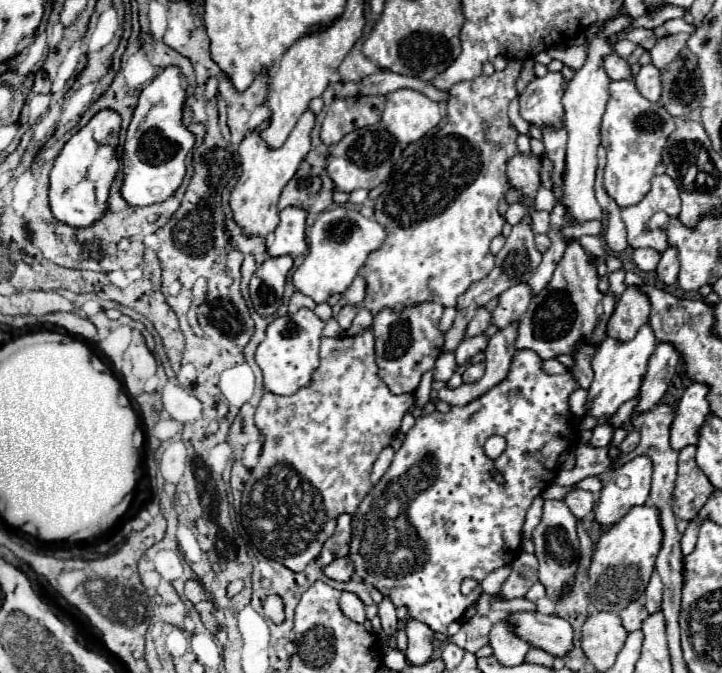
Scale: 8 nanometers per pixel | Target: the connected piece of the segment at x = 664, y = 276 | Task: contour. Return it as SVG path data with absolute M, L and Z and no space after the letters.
M668 247L668 249L662 253L662 259L660 259L658 267L656 267L656 273L658 273L658 277L660 277L666 285L674 285L674 283L676 283L676 277L678 277L678 257L676 257L674 249Z

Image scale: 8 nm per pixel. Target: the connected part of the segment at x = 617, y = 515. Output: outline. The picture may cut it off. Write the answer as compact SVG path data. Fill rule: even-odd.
M634 457L606 475L594 509L600 525L614 525L632 507L646 503L650 493L650 469L652 465L648 457Z

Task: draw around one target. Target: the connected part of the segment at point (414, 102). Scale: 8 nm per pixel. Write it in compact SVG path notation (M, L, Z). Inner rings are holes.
M398 89L386 95L382 125L398 143L414 143L440 123L440 107L424 93Z

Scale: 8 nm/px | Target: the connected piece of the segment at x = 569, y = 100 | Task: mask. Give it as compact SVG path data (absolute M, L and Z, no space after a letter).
M618 15L602 31L598 31L592 39L588 39L588 59L584 67L576 71L576 75L568 81L564 97L562 97L564 123L568 129L568 147L566 147L566 165L564 165L564 175L562 175L560 203L564 205L568 219L576 223L602 219L602 209L594 195L594 179L596 179L596 169L598 169L596 149L600 145L600 121L602 121L602 113L606 111L606 101L608 101L606 85L610 83L610 77L606 77L606 71L602 69L602 57L610 53L612 49L606 37L626 29L628 21L630 17Z

